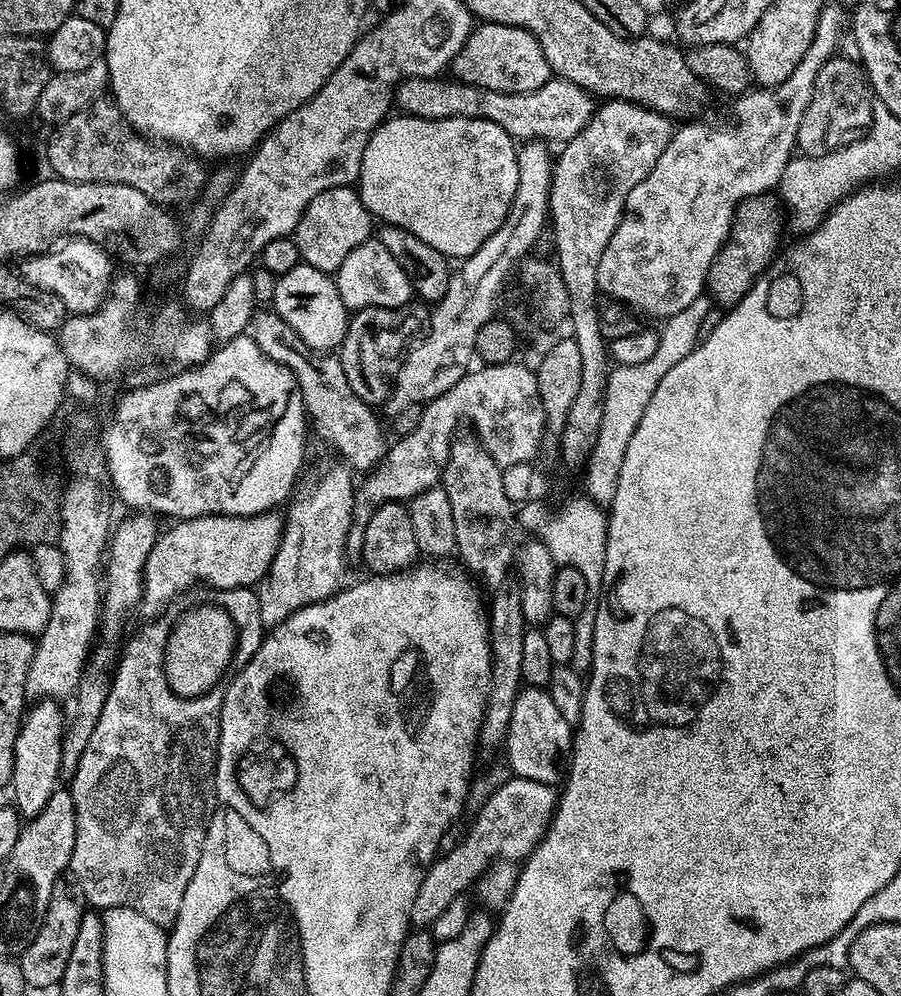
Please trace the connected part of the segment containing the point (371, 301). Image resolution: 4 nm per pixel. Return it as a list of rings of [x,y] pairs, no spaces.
[[[369,238],[362,242],[342,261],[342,266],[334,274],[336,289],[344,305],[350,310],[361,308],[397,308],[409,303],[414,293],[410,278],[406,278],[406,270],[398,266],[398,258],[390,254],[386,246],[378,238]]]

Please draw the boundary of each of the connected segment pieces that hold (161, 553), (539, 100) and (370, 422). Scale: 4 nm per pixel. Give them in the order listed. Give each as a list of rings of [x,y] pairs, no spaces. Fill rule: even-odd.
[[[276,510],[259,512],[253,516],[195,516],[189,520],[176,520],[169,532],[161,531],[157,535],[154,550],[150,550],[150,558],[144,567],[142,612],[148,618],[163,613],[167,609],[164,607],[179,592],[194,587],[199,580],[205,580],[215,590],[252,588],[259,585],[260,579],[268,573],[269,566],[274,562],[274,554],[284,533],[284,522],[285,517]]]
[[[414,78],[401,80],[396,86],[394,104],[403,115],[417,116],[423,120],[446,118],[478,118],[502,126],[517,142],[567,142],[586,126],[594,111],[594,97],[574,82],[553,78],[538,90],[522,94],[506,94],[498,90],[486,90],[482,86],[461,84],[455,78]]]
[[[275,310],[253,312],[250,335],[253,342],[258,346],[258,350],[262,350],[262,354],[266,354],[266,358],[286,366],[294,374],[302,394],[304,411],[310,417],[311,423],[312,420],[315,423],[314,428],[317,434],[324,441],[334,446],[355,471],[371,471],[384,459],[388,449],[388,441],[386,442],[380,422],[376,418],[377,409],[373,405],[367,404],[362,398],[358,398],[354,394],[354,390],[350,390],[350,382],[346,382],[346,370],[342,370],[339,355],[321,354],[310,346],[306,346],[306,342],[302,342],[302,338],[298,338],[298,334],[294,334],[294,330],[290,330],[290,326],[286,326],[286,322],[282,322],[282,318]]]

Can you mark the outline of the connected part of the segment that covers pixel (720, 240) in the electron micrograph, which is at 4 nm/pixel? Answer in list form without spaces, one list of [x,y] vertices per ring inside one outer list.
[[[832,2],[825,3],[824,9],[820,11],[818,18],[818,26],[814,30],[814,38],[810,42],[810,50],[806,50],[806,54],[802,54],[802,62],[798,62],[798,66],[794,66],[794,74],[790,74],[790,78],[786,78],[786,82],[782,82],[776,88],[757,87],[755,90],[749,91],[747,94],[741,94],[735,97],[736,104],[736,121],[733,124],[696,124],[700,122],[684,122],[684,124],[673,131],[670,142],[666,146],[666,150],[662,150],[662,154],[658,158],[658,162],[654,166],[654,170],[650,170],[650,174],[646,174],[646,178],[642,178],[642,182],[638,182],[638,186],[634,186],[634,190],[630,190],[630,198],[626,198],[626,206],[624,207],[624,216],[618,222],[618,226],[614,230],[614,234],[610,238],[610,242],[606,246],[606,250],[602,254],[602,262],[598,262],[598,286],[600,292],[608,298],[619,298],[629,308],[637,313],[645,312],[648,316],[660,316],[659,318],[667,318],[678,314],[682,310],[686,310],[686,306],[690,306],[690,302],[694,302],[705,291],[708,283],[708,271],[714,262],[714,258],[720,252],[720,248],[726,241],[728,235],[732,232],[732,219],[736,216],[736,210],[749,200],[751,196],[763,196],[771,193],[773,189],[779,185],[782,178],[782,170],[786,170],[788,161],[793,159],[794,153],[797,151],[796,135],[798,134],[798,126],[802,126],[802,118],[806,106],[810,106],[810,98],[814,94],[814,82],[818,78],[818,70],[822,70],[822,66],[826,66],[826,62],[837,55],[840,44],[840,35],[846,32],[846,12],[843,12],[838,5]]]

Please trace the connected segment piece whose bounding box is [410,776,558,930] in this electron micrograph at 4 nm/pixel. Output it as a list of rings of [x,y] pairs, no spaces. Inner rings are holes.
[[[512,776],[504,785],[496,786],[489,798],[475,813],[476,821],[468,832],[468,837],[461,839],[457,848],[444,855],[437,855],[432,865],[418,886],[414,906],[410,906],[410,924],[416,930],[431,929],[446,906],[454,898],[464,896],[488,871],[496,861],[523,862],[540,845],[548,827],[552,825],[552,815],[556,812],[558,792],[553,785],[534,782],[530,778]]]

